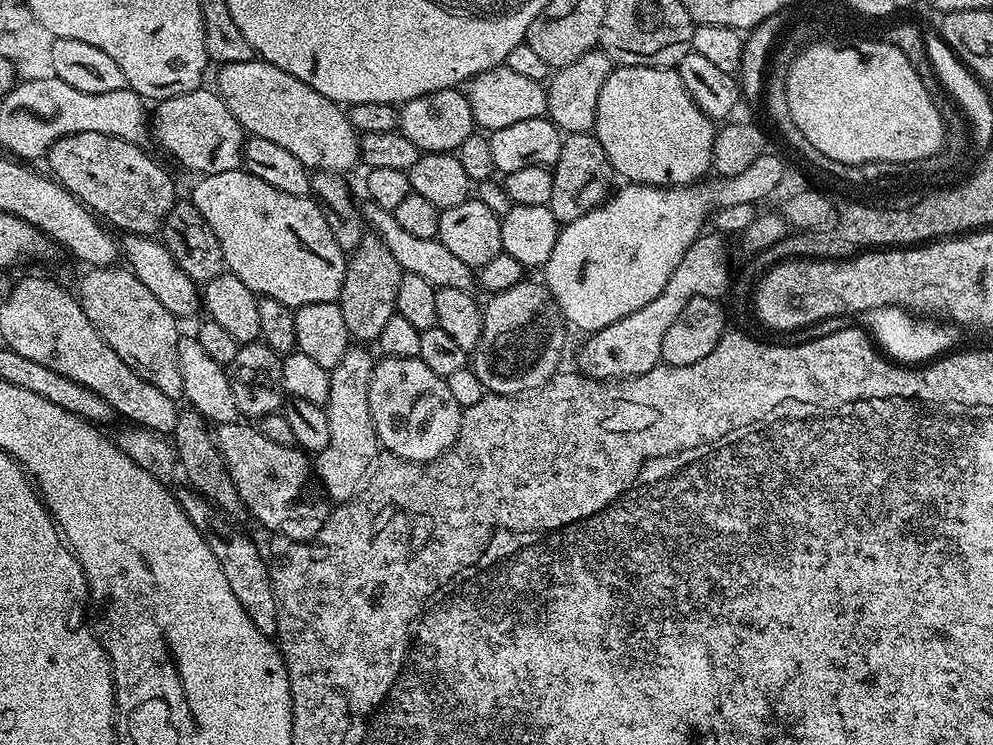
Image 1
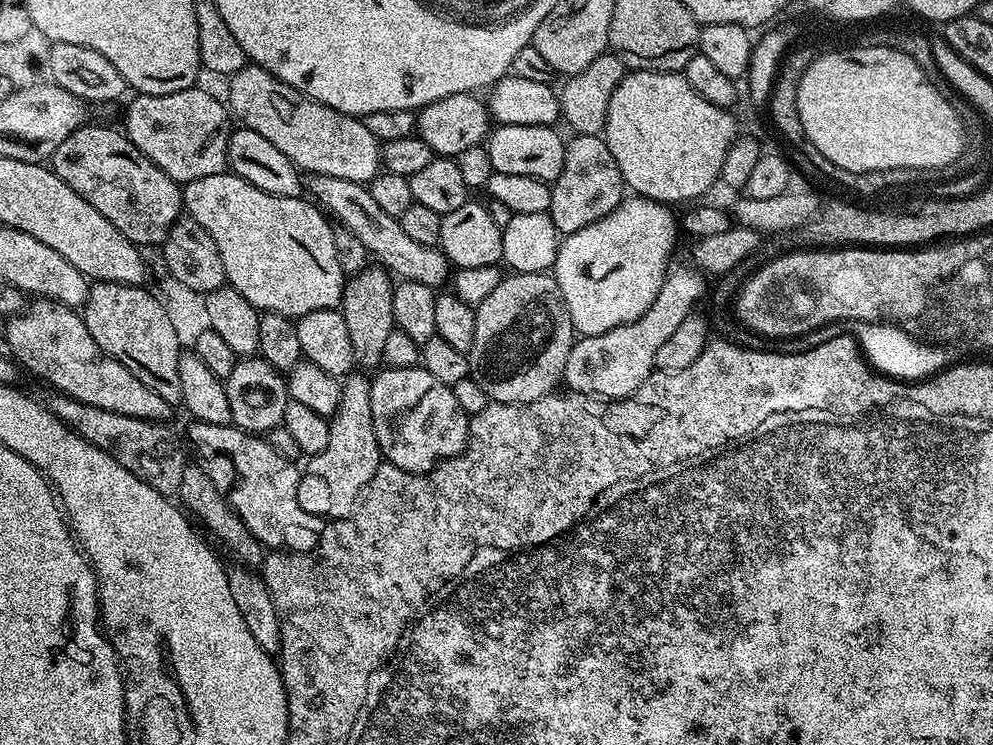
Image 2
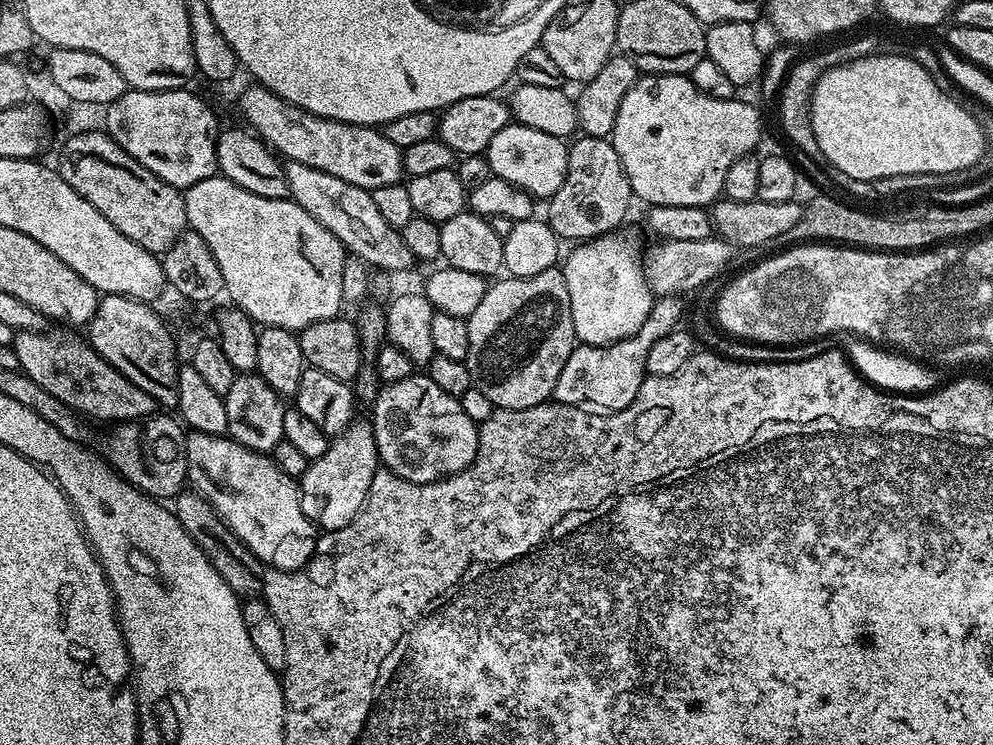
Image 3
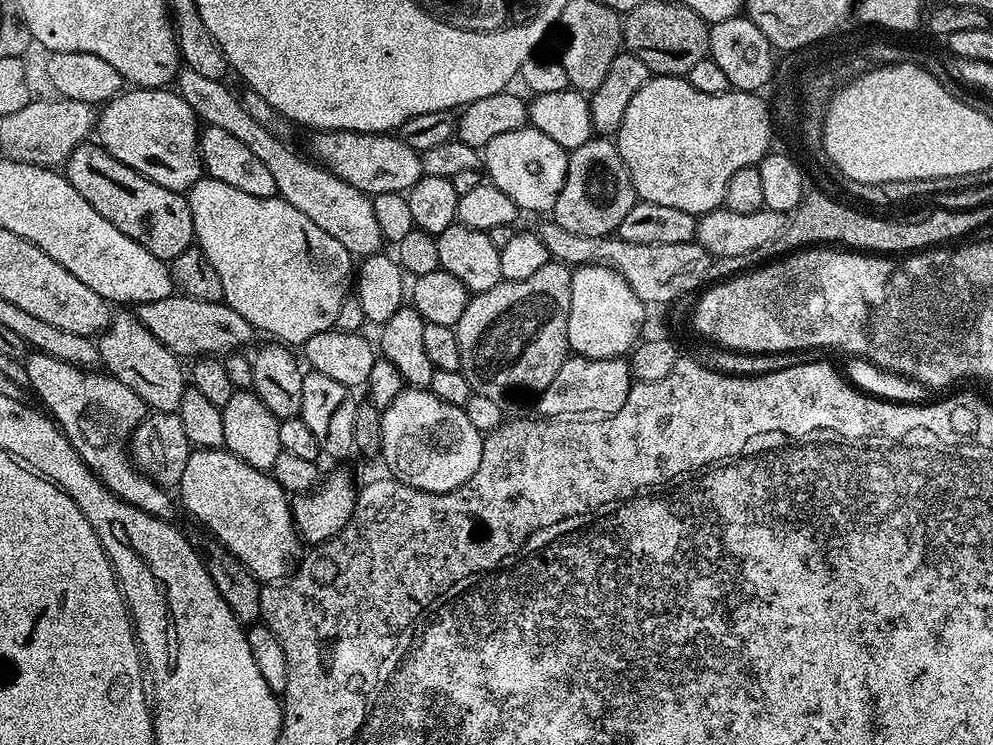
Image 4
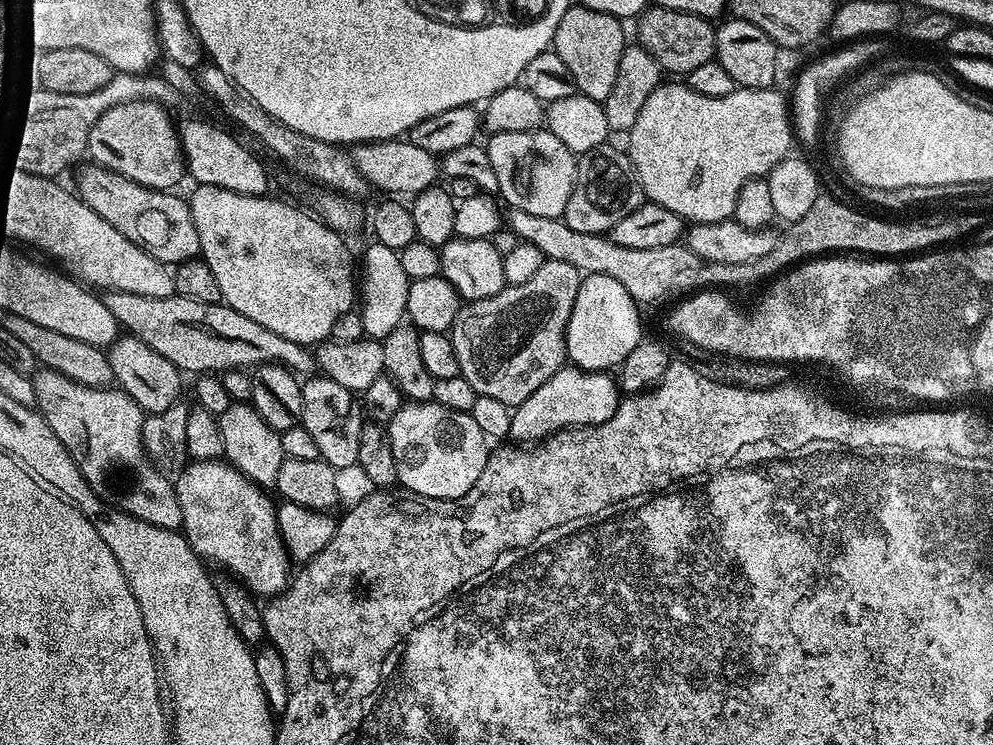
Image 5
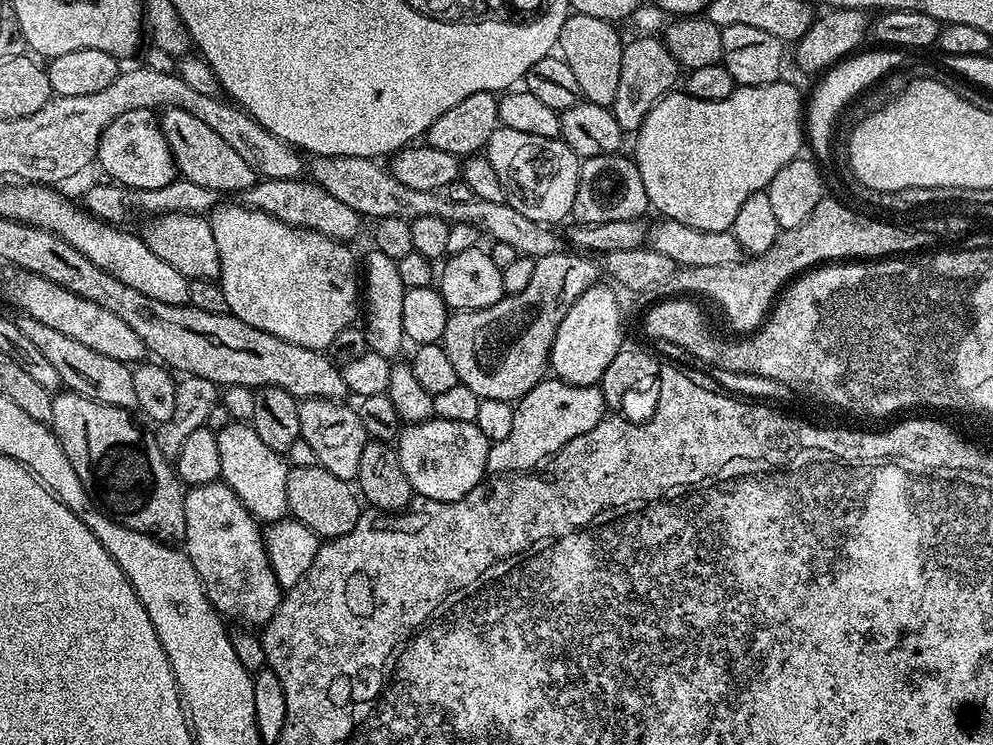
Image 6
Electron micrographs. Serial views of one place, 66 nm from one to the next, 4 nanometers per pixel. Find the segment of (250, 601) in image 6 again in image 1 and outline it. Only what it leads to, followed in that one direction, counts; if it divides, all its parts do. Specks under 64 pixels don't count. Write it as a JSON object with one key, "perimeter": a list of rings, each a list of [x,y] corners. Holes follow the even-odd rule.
{"perimeter":[[[248,422],[218,424],[214,428],[216,448],[232,484],[240,495],[240,503],[252,511],[252,516],[260,524],[272,530],[280,530],[283,524],[300,524],[308,516],[308,508],[300,504],[300,491],[308,476],[310,480],[310,460],[301,449],[291,444],[270,442],[259,427],[252,428]]]}

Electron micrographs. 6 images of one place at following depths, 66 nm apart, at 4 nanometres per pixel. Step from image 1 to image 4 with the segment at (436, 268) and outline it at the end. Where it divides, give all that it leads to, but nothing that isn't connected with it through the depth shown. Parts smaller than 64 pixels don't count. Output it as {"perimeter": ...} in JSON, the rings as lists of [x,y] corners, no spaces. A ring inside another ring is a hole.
{"perimeter":[[[185,67],[177,73],[176,90],[180,93],[183,100],[187,102],[187,105],[194,110],[197,119],[209,127],[226,130],[227,133],[234,134],[240,142],[249,146],[250,150],[262,162],[266,162],[267,170],[274,177],[277,193],[281,199],[294,206],[296,210],[301,210],[302,214],[310,218],[316,226],[321,227],[322,230],[326,231],[326,234],[330,234],[332,238],[342,243],[342,246],[346,247],[346,250],[353,257],[365,258],[379,253],[383,247],[384,239],[378,227],[378,222],[375,221],[371,197],[356,187],[350,186],[340,176],[328,171],[325,167],[314,162],[310,164],[302,157],[296,155],[290,147],[284,144],[286,142],[281,137],[270,134],[258,122],[254,122],[250,114],[247,114],[245,108],[240,104],[239,97],[234,92],[232,94],[231,90],[225,86],[226,84],[223,81],[203,77],[202,74],[190,67]]]}

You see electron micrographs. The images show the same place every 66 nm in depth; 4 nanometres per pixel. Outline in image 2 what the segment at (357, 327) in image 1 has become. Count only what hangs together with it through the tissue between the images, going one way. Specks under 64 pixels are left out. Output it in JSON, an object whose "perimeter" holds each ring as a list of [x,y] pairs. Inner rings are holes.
{"perimeter":[[[367,266],[344,285],[344,297],[338,311],[346,318],[346,330],[350,334],[350,346],[354,346],[355,367],[361,373],[372,374],[384,364],[382,349],[386,338],[396,328],[394,322],[393,277],[385,267]]]}

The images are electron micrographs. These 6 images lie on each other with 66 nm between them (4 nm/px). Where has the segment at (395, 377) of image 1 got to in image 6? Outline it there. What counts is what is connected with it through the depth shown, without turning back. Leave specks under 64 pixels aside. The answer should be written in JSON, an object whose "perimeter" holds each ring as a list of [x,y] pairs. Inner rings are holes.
{"perimeter":[[[433,418],[423,420],[420,424],[409,424],[401,427],[400,435],[394,444],[402,470],[406,470],[406,478],[410,478],[410,486],[417,497],[425,500],[440,500],[454,502],[460,500],[474,486],[478,486],[485,479],[488,472],[488,449],[490,441],[482,434],[478,425],[470,422],[454,422]]]}

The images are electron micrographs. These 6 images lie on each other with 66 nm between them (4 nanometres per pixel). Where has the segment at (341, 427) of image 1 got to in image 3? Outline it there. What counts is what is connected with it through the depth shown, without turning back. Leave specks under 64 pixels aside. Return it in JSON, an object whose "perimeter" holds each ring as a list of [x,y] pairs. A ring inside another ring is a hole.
{"perimeter":[[[371,423],[349,424],[341,436],[331,437],[328,452],[311,461],[308,469],[298,477],[302,514],[306,514],[306,518],[324,532],[344,528],[363,509],[370,482],[377,470],[376,439]]]}

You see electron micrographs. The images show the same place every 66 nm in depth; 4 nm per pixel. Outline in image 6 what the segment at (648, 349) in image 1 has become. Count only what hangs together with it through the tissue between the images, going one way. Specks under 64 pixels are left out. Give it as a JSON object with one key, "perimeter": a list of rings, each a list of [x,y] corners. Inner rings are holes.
{"perimeter":[[[559,378],[540,380],[522,399],[515,401],[510,434],[506,435],[504,440],[493,443],[488,449],[488,472],[531,473],[555,456],[558,450],[562,450],[566,442],[578,438],[578,434],[586,434],[586,430],[594,430],[594,426],[598,426],[598,422],[605,419],[605,416],[604,395],[599,387],[590,384],[568,384]]]}

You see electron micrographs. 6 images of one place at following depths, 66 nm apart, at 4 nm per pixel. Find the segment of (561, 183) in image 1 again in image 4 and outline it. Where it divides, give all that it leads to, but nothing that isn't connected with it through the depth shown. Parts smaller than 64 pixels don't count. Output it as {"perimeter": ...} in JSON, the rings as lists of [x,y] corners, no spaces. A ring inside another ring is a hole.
{"perimeter":[[[593,138],[568,152],[566,182],[562,182],[558,202],[554,202],[550,216],[570,234],[610,236],[619,229],[622,218],[626,218],[637,203],[628,168],[615,143],[608,138]]]}

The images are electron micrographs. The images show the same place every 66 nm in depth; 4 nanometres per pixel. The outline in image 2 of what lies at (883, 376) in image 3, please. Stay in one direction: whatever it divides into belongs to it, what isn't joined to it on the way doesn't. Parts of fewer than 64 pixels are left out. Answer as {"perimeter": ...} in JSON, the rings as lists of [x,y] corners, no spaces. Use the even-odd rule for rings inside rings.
{"perimeter":[[[728,314],[718,320],[711,321],[713,331],[720,330],[719,335],[732,343],[742,345],[746,349],[762,349],[764,351],[779,351],[784,353],[804,353],[820,346],[831,339],[850,335],[859,345],[861,355],[881,375],[889,379],[915,382],[925,380],[936,375],[945,367],[949,367],[954,360],[951,351],[941,345],[931,345],[927,341],[917,340],[915,336],[903,332],[899,327],[890,322],[877,322],[868,320],[843,320],[838,323],[827,323],[826,326],[816,327],[804,335],[783,337],[773,340],[771,337],[759,336],[745,328],[733,315]]]}

